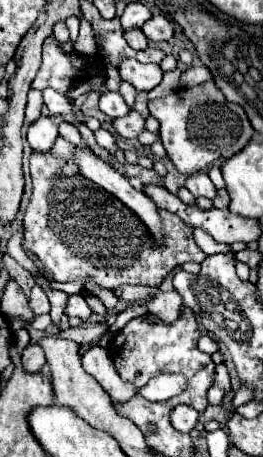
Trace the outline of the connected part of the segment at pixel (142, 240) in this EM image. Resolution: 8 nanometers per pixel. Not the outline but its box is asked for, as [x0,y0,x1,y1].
[23,136,205,290]

